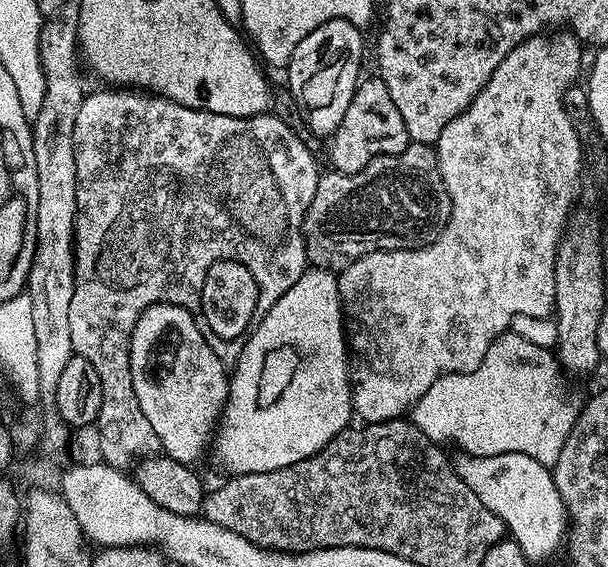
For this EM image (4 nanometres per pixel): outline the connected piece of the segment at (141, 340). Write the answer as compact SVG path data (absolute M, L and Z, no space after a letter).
M154 303L139 315L131 330L131 342L127 344L133 393L137 393L137 405L141 405L141 413L145 413L153 433L157 433L157 441L167 458L188 465L194 464L194 459L203 447L203 438L212 434L213 424L227 402L228 368L217 357L217 353L213 353L203 332L198 318L184 307L172 303Z

